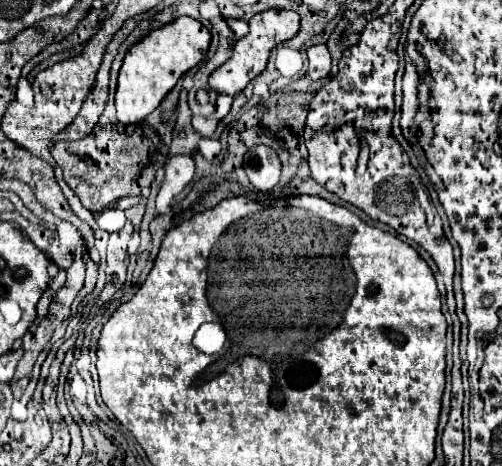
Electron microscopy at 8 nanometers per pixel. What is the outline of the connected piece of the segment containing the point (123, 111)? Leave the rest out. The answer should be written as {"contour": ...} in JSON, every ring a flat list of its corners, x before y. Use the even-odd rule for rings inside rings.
{"contour":[[182,16,174,22,152,30,146,38,134,44,120,68,118,88,116,88,116,110,118,120,122,124,142,122,148,114,152,114,164,96,176,86,176,82,196,64,200,64,210,48,212,34,198,20]]}

